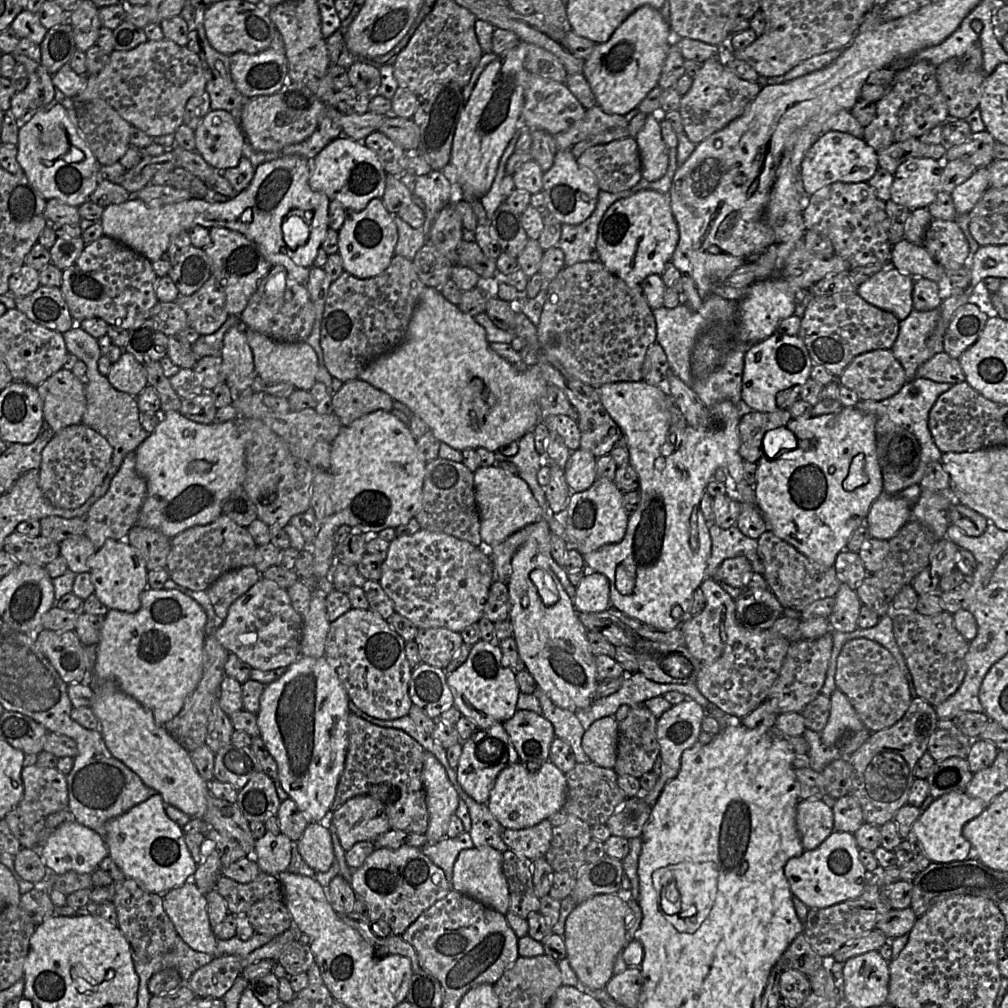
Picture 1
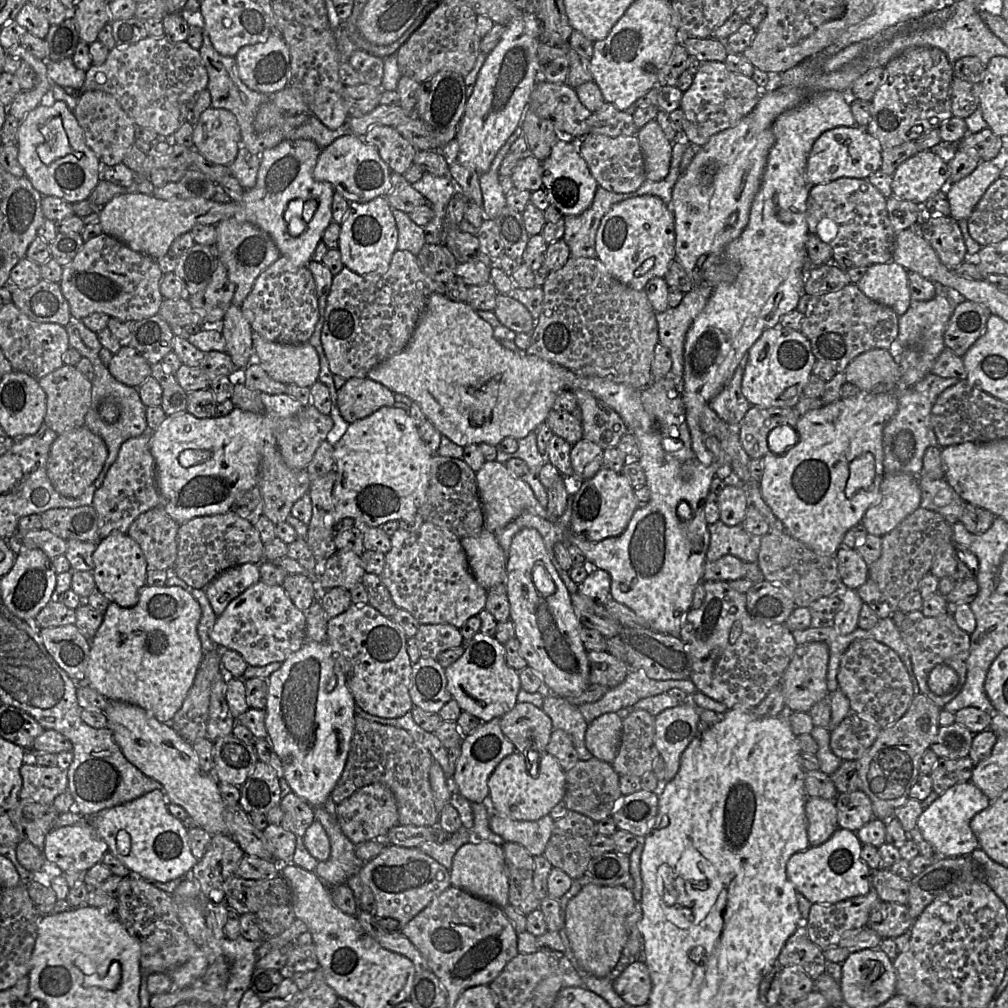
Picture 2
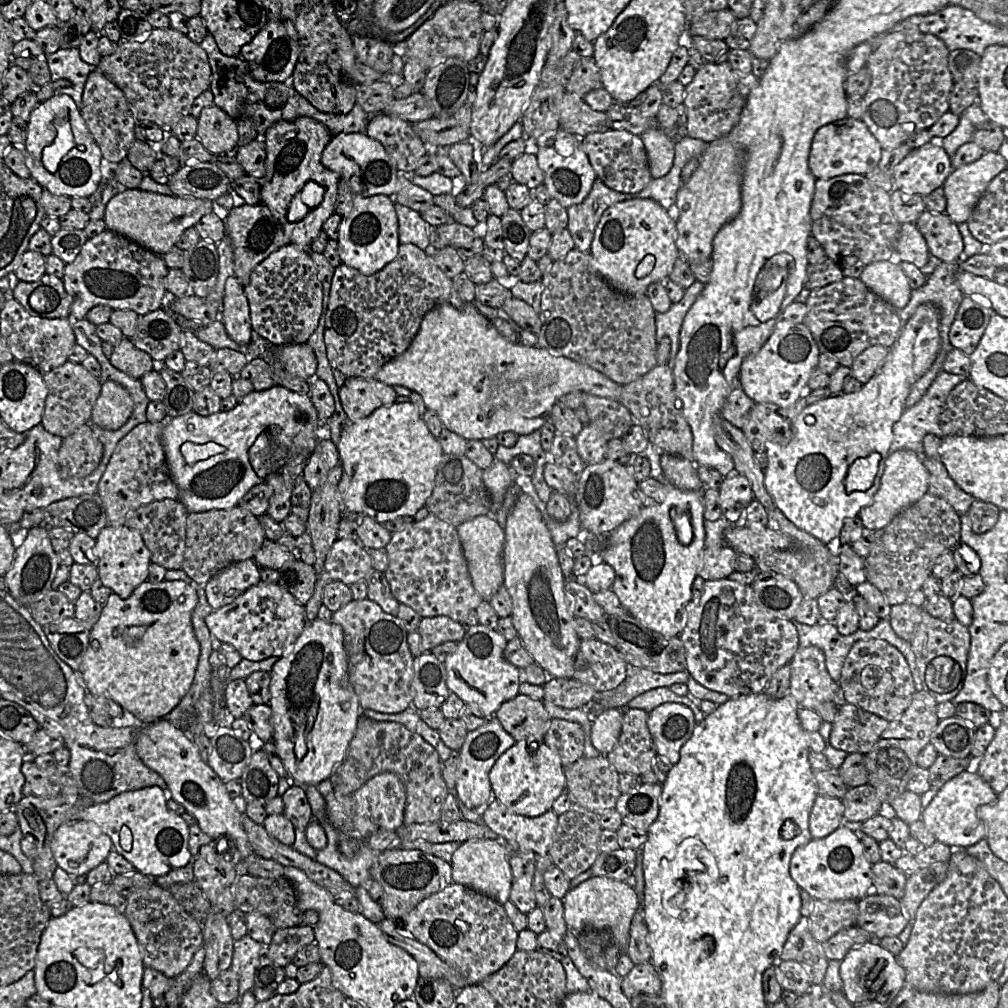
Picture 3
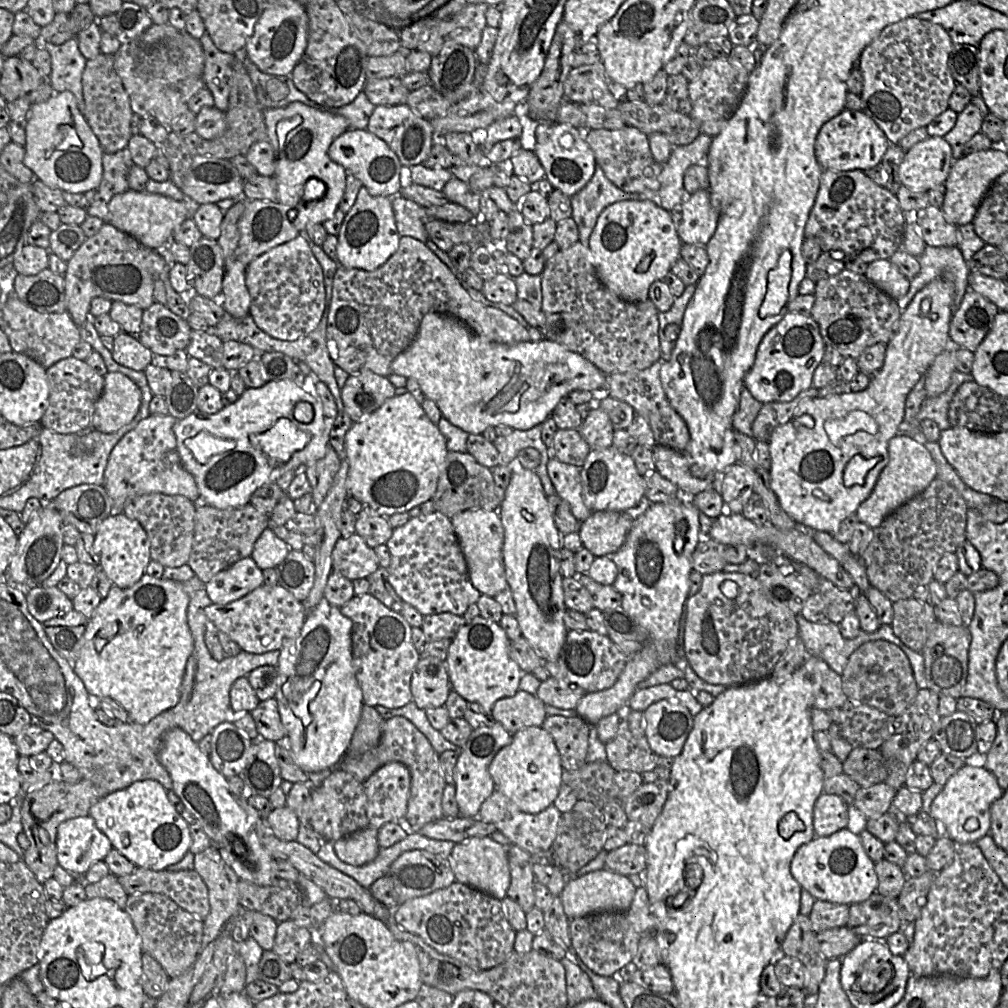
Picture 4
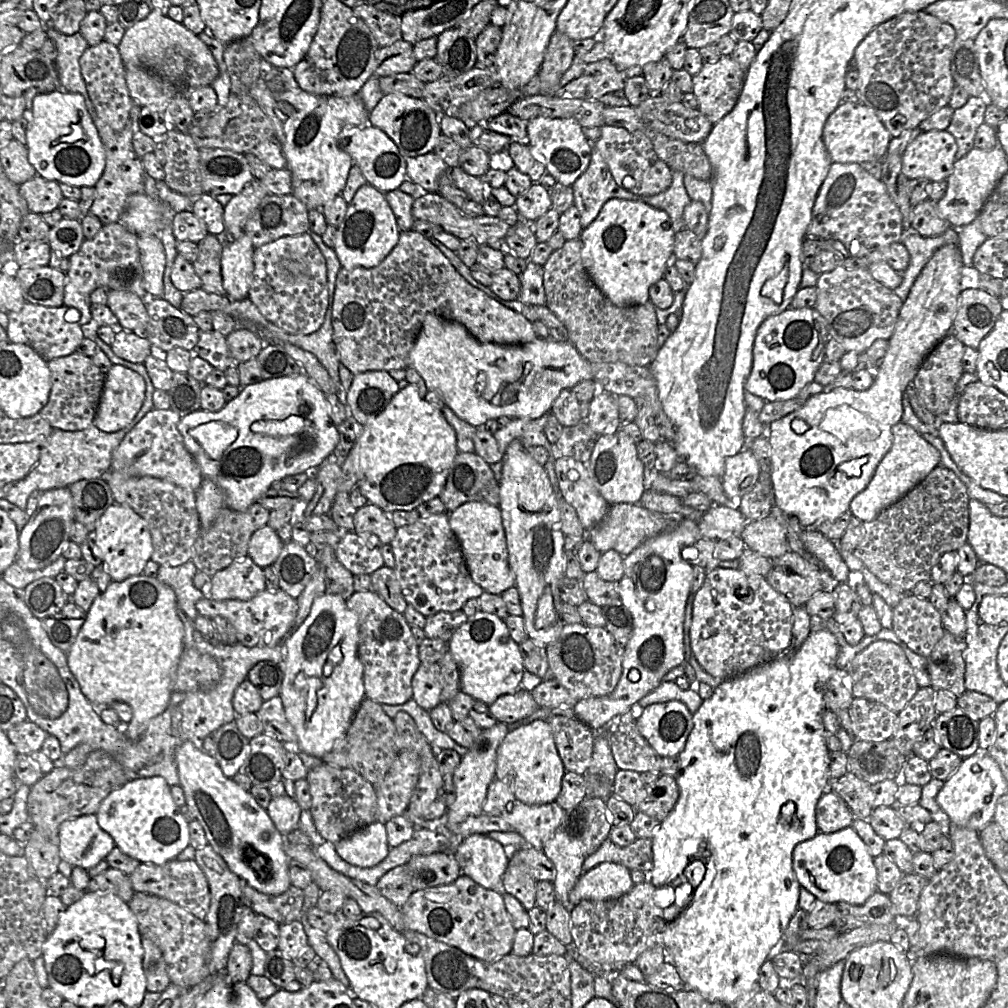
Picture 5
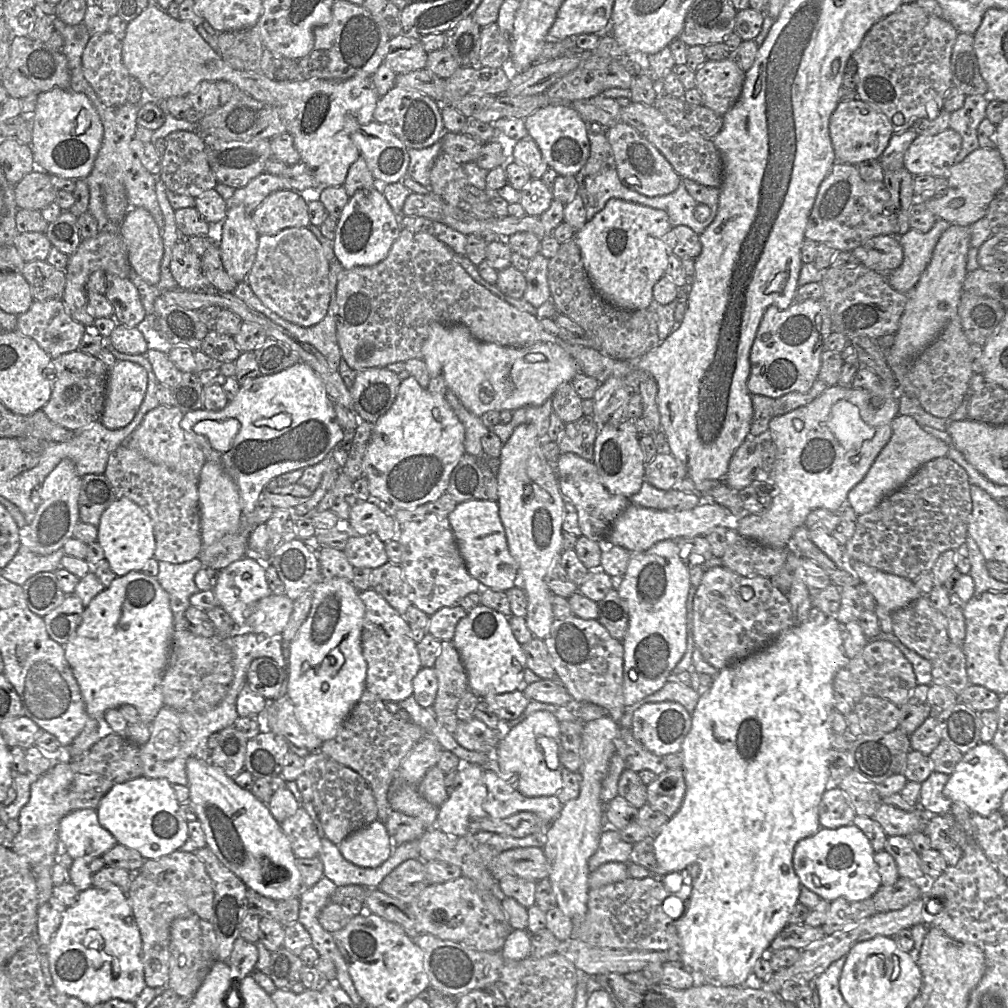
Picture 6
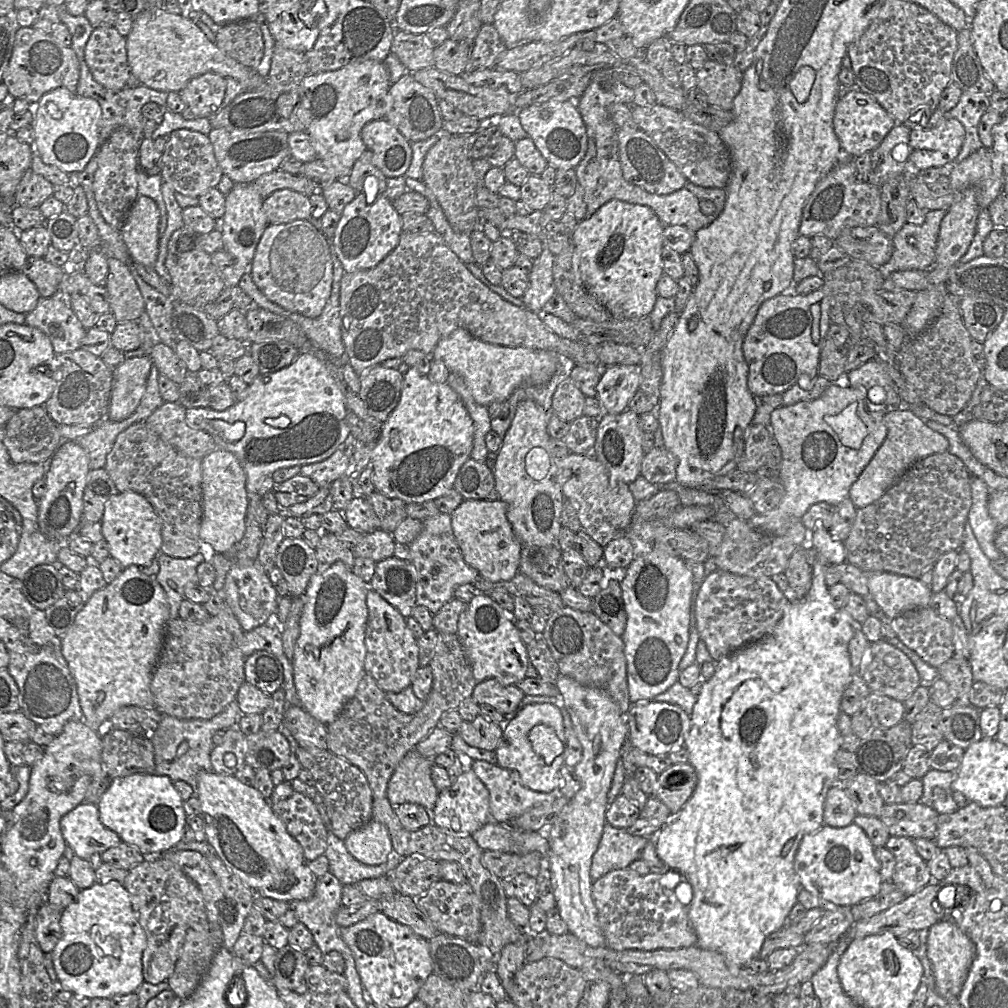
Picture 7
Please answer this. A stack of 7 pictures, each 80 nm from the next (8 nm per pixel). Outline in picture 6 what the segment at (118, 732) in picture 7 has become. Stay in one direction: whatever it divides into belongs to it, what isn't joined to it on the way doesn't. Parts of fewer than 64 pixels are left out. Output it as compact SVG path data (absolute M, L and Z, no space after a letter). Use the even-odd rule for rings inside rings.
M112 732L100 738L81 758L70 761L73 772L68 791L70 811L96 809L102 797L116 784L137 778L143 774L140 746L125 737L125 733Z

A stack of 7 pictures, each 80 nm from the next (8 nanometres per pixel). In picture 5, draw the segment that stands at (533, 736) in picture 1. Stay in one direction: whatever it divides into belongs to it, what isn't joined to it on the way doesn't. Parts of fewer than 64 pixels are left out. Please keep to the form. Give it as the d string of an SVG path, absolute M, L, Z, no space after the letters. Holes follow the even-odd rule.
M519 688L513 694L499 696L488 707L498 722L511 724L529 717L540 706L529 691Z

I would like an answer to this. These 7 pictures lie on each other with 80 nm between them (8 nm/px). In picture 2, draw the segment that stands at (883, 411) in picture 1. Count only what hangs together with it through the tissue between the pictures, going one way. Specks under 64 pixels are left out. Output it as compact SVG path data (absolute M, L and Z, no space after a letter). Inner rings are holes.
M929 373L914 385L909 387L899 387L896 389L898 410L885 425L883 430L884 472L886 474L904 472L919 477L923 474L923 457L926 449L930 446L940 446L932 425L932 408L940 394L959 381L960 380L955 377L944 378ZM902 430L909 430L913 434L916 442L914 455L907 463L902 463L893 453L894 438Z

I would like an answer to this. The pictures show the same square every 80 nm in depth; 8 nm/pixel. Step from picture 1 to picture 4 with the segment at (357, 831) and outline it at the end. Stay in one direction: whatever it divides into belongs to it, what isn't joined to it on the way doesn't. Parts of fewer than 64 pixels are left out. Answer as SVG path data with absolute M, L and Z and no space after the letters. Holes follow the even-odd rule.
M400 762L384 764L363 783L368 827L379 829L389 822L404 823L410 784L410 772Z

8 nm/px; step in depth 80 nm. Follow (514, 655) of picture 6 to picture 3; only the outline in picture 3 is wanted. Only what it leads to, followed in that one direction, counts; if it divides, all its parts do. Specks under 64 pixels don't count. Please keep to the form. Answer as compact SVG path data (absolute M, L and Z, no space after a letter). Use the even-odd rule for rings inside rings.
M478 623L466 630L455 651L444 662L449 691L466 704L476 704L485 716L496 716L503 702L519 694L520 669L504 658L507 643L497 630Z

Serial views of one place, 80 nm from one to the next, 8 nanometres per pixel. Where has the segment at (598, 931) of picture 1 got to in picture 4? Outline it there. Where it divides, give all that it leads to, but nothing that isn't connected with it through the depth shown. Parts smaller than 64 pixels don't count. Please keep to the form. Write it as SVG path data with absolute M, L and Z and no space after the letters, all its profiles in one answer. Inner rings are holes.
M603 868L581 877L569 877L560 898L571 920L602 911L626 911L631 906L636 889L628 876Z

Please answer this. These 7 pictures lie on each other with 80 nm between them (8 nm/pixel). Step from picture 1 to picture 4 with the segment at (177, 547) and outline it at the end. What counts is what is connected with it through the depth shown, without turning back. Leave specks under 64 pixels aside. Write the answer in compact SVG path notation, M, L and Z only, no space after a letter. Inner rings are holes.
M252 504L220 509L209 505L196 506L194 539L188 565L204 583L235 562L251 557L255 542L269 526L269 515Z

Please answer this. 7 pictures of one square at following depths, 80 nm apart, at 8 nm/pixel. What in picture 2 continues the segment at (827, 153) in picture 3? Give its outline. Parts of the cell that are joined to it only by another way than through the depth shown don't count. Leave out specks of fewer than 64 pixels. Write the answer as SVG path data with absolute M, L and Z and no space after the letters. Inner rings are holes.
M840 126L827 130L812 145L806 165L807 180L814 186L841 177L867 179L881 168L882 150L865 128Z

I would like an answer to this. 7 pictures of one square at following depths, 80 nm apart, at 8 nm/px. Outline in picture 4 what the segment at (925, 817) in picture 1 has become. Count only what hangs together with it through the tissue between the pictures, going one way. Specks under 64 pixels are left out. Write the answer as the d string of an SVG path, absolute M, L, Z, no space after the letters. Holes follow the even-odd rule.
M965 764L942 786L931 803L929 814L934 820L944 823L947 837L953 842L976 843L980 838L990 834L990 807L1001 798L1004 791L995 776L985 767Z

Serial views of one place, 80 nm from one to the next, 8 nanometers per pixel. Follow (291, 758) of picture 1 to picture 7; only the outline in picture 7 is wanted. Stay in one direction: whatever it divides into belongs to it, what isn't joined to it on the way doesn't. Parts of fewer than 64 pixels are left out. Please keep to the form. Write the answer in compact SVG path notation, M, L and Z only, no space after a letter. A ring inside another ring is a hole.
M337 561L332 564L330 567L325 569L322 572L317 572L314 574L309 581L309 584L305 591L306 602L304 605L303 613L300 619L300 634L296 641L294 648L294 656L292 660L293 666L293 676L294 676L294 685L300 701L300 706L312 715L315 719L322 722L323 724L332 723L336 717L339 715L343 709L345 703L353 697L359 681L364 672L364 662L366 655L366 647L364 643L366 624L368 618L368 608L366 605L366 594L367 590L370 588L369 584L365 583L361 578L353 573L353 571L348 568L343 562Z

